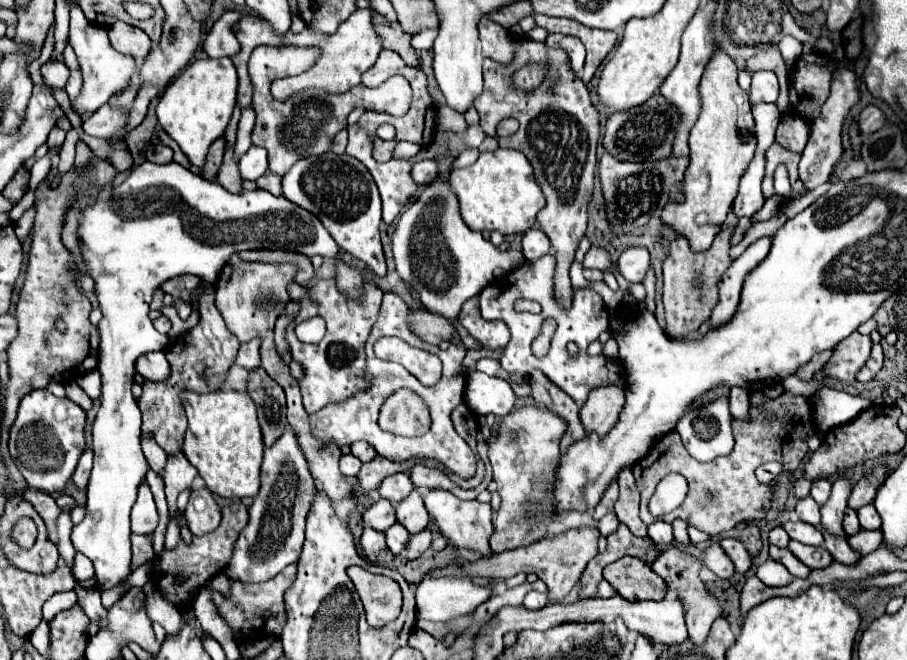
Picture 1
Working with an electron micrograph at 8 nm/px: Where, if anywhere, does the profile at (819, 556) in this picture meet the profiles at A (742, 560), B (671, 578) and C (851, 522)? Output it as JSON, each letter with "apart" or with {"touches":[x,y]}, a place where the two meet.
{"A":"apart","B":"apart","C":"apart"}

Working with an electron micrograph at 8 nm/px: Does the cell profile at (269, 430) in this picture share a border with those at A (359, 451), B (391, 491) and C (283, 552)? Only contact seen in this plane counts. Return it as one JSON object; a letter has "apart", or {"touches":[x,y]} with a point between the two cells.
{"A":"apart","B":"apart","C":{"touches":[278,437]}}

